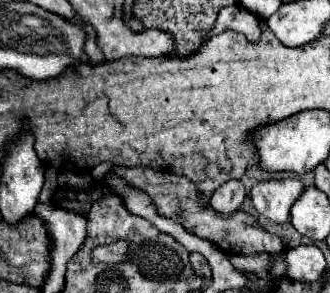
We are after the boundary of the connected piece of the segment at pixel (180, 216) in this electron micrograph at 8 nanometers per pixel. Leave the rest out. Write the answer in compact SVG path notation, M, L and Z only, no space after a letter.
M123 167L121 179L129 185L137 187L139 191L145 191L151 197L151 203L155 205L157 213L163 217L173 219L179 223L187 233L193 233L201 239L211 241L217 249L221 249L227 255L255 255L255 253L281 253L285 249L285 243L267 233L249 213L235 211L235 213L217 213L213 207L201 207L199 205L199 193L193 181L179 175L169 175L145 167Z

